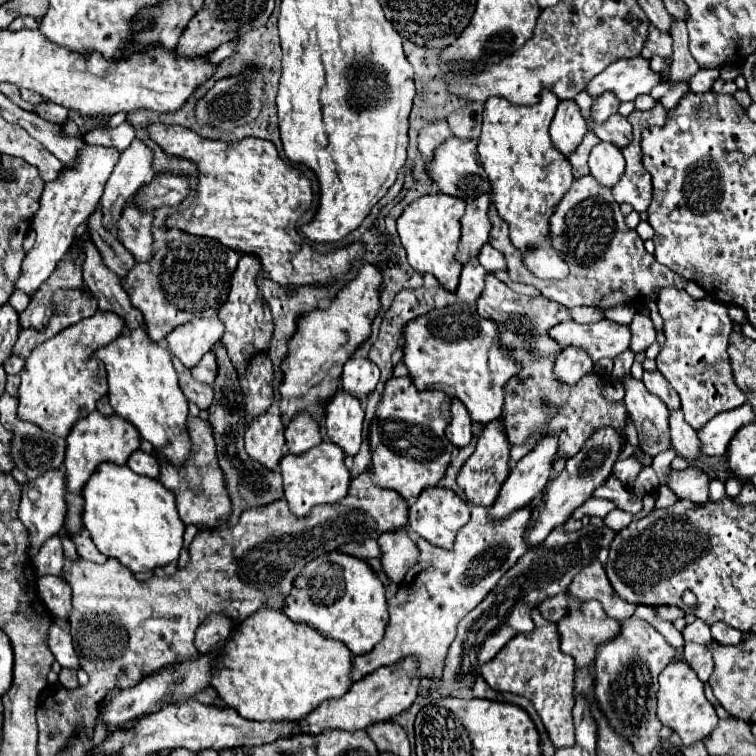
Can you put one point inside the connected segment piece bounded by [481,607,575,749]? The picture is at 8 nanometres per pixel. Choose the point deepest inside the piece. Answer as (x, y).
(531, 664)

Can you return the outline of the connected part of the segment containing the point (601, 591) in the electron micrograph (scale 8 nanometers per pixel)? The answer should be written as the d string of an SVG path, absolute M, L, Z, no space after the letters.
M595 559L593 563L585 565L571 581L571 585L567 587L567 593L571 597L575 597L579 603L585 601L599 601L605 609L605 613L617 621L627 619L629 615L633 615L635 605L621 601L621 597L617 597L617 593L613 591L603 565Z

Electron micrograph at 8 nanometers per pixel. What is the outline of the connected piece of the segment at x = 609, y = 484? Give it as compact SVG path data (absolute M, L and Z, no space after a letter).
M611 475L599 489L595 489L593 493L595 497L605 497L605 499L611 499L615 501L617 509L623 509L623 511L629 511L629 513L639 513L643 509L643 503L641 499L633 499L627 491L627 485L623 485L615 475Z

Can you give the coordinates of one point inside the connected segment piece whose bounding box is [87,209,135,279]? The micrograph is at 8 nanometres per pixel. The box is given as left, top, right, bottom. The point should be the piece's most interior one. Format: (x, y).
(115, 256)

